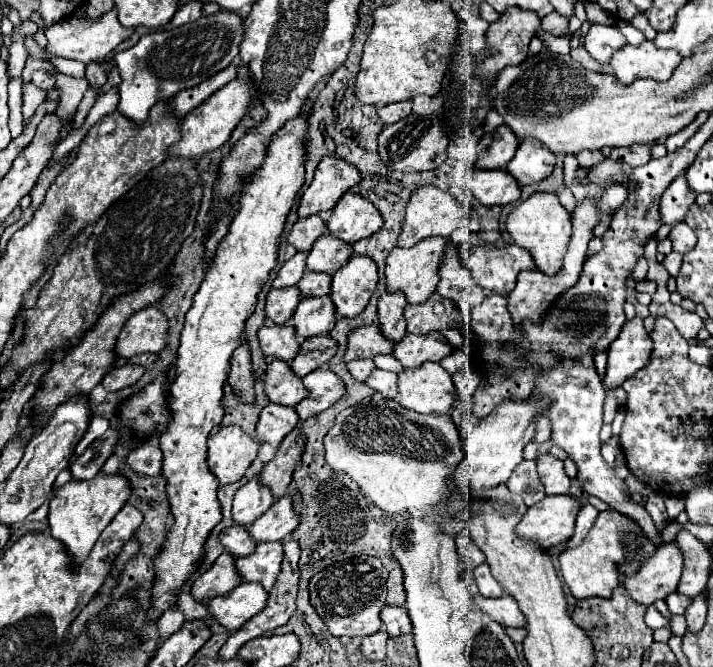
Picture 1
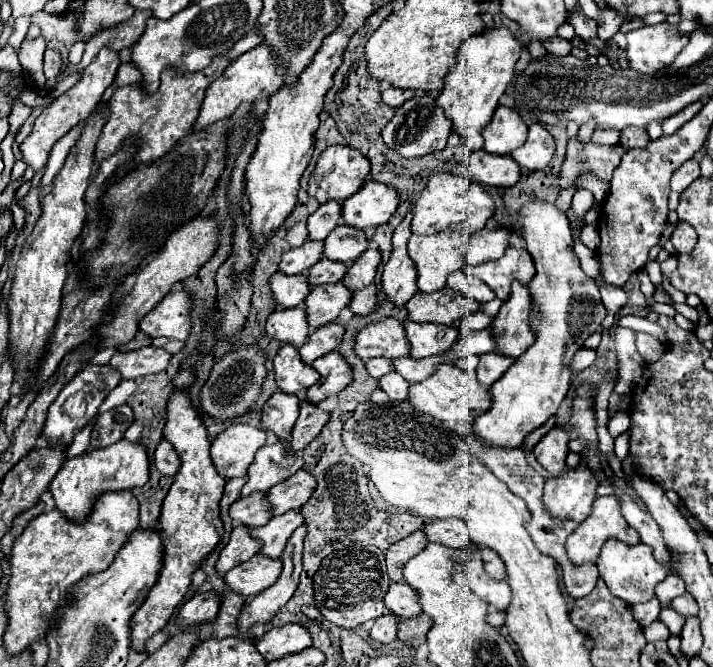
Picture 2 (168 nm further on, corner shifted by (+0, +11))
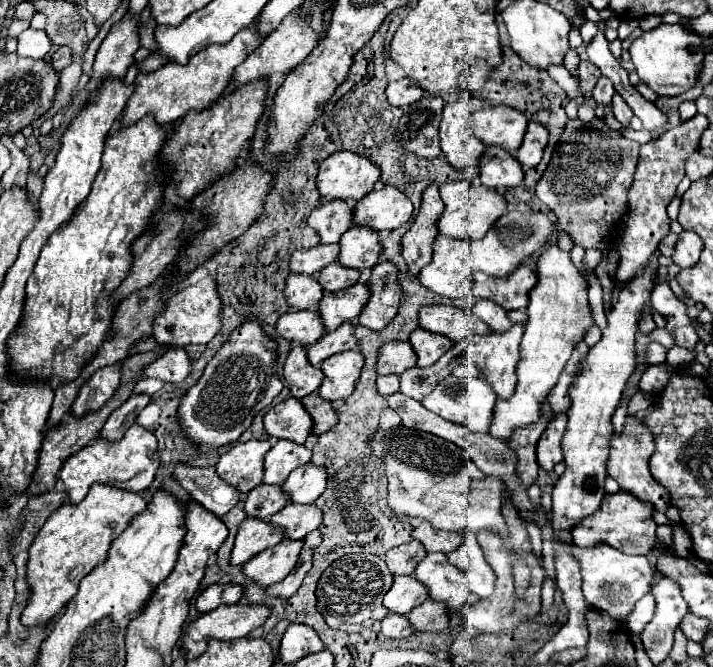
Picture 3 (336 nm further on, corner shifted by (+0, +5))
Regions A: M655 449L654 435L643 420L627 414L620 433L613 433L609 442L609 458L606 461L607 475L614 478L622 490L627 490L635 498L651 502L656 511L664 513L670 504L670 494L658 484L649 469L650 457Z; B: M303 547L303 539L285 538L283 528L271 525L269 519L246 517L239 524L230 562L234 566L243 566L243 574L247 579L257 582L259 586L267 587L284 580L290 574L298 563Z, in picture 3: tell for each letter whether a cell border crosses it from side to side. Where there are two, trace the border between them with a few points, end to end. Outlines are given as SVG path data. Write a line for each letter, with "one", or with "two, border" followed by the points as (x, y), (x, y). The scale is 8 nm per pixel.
A: one
B: two, border (284, 536), (278, 543), (259, 551), (242, 565)

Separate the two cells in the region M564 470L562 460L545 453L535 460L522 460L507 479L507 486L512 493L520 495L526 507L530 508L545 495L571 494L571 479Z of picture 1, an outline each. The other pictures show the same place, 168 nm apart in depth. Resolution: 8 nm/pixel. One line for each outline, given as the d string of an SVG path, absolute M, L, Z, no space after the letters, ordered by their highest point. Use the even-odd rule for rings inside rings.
M545 453L536 458L535 461L546 495L571 494L571 479L564 472L564 462L562 460L550 453Z
M522 460L510 479L507 479L507 486L512 493L516 493L524 499L526 507L541 501L546 495L544 484L537 472L535 460Z

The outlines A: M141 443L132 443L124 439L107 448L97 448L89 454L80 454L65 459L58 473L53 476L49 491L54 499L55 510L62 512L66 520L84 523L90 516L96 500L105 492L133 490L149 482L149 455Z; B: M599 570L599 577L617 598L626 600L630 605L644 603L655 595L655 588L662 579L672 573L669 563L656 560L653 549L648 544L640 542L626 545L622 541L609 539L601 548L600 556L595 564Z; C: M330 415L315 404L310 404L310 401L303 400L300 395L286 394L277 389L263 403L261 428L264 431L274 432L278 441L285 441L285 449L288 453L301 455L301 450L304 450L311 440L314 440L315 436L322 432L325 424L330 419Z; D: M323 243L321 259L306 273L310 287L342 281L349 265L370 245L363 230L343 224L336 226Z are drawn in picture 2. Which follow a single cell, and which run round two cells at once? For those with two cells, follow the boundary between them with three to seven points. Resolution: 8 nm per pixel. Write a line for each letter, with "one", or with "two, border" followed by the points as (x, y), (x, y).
A: one
B: one
C: two, border (301, 398), (298, 404), (298, 415), (287, 441)
D: two, border (321, 257), (343, 261), (348, 265)

